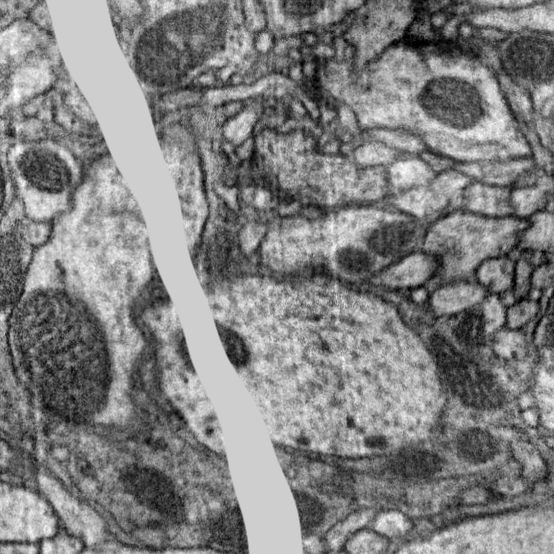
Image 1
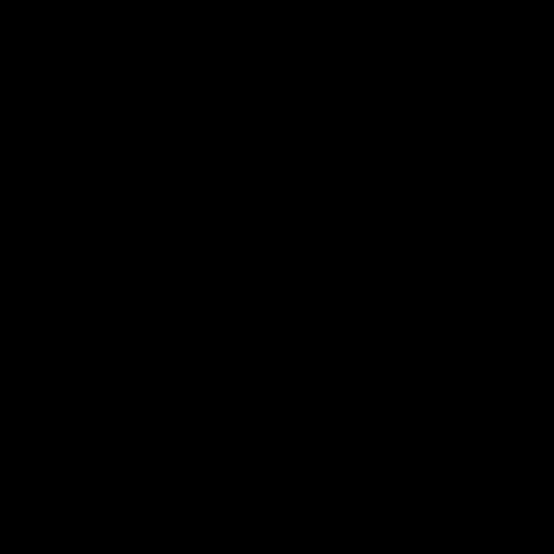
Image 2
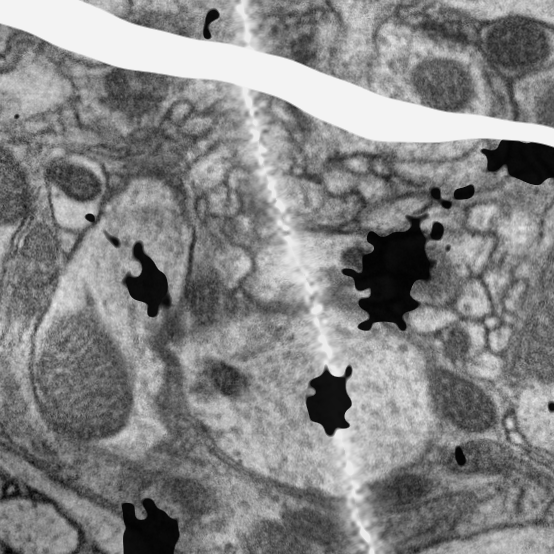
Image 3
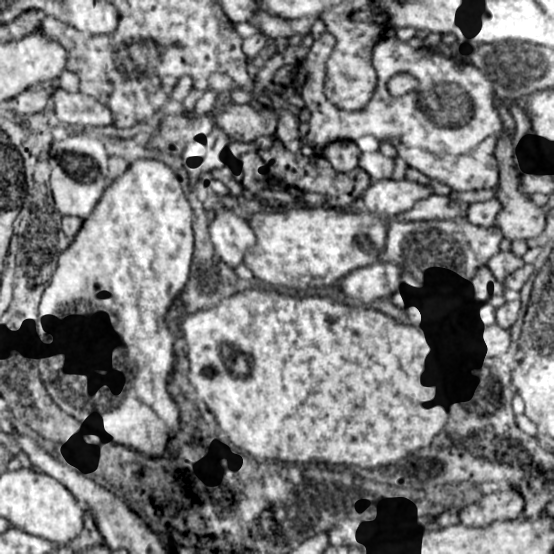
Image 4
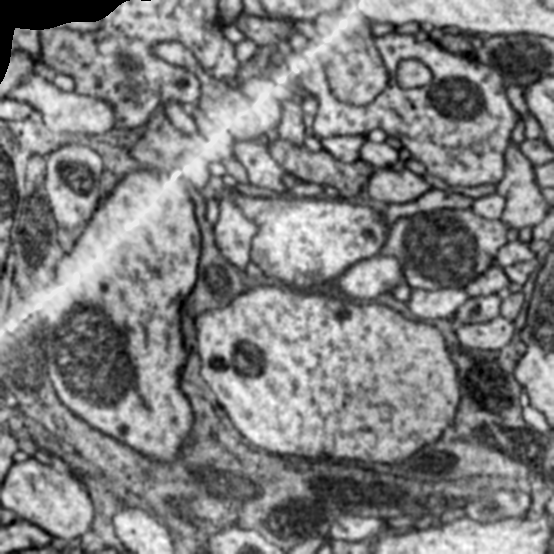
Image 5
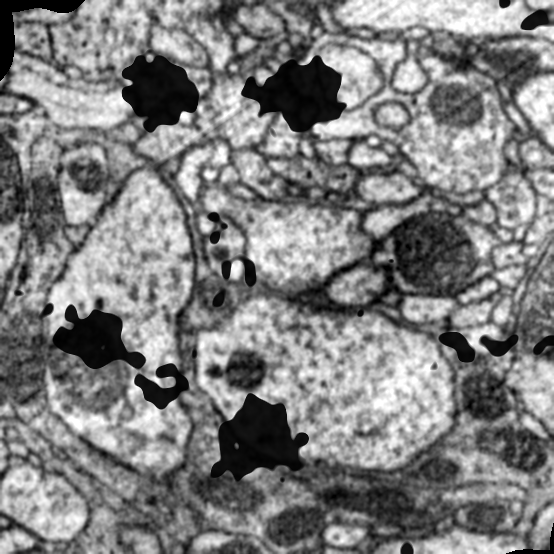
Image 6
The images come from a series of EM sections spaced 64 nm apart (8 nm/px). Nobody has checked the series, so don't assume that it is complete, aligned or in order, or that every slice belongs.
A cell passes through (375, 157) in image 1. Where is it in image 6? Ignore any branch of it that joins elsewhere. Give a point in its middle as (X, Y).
(335, 153)

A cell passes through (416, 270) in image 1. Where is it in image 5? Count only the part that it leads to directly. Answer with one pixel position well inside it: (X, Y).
(369, 279)

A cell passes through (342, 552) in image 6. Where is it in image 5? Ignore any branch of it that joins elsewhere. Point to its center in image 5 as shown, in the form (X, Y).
(348, 553)

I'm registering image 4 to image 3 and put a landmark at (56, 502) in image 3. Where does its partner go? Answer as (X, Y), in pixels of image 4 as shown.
(58, 479)

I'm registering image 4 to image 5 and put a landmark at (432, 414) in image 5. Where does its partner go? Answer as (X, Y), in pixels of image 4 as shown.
(425, 420)

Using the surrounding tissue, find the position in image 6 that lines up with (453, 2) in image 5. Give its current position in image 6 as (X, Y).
(446, 8)

